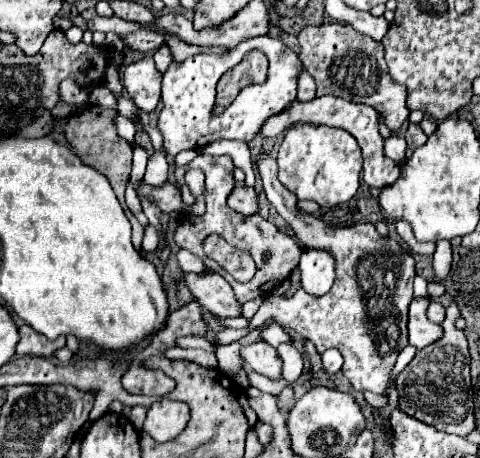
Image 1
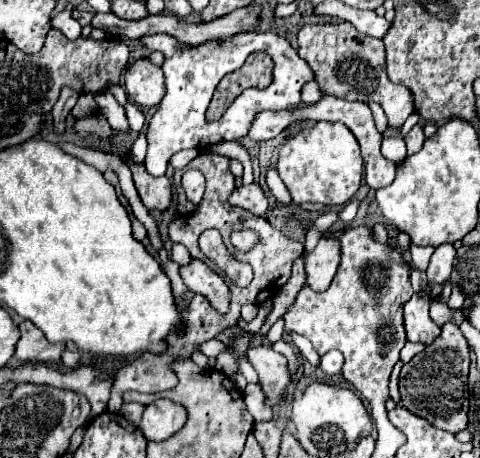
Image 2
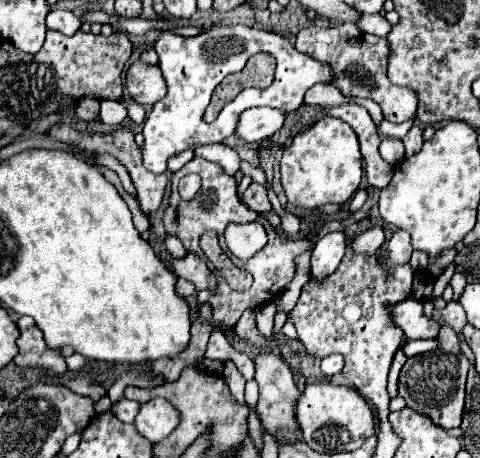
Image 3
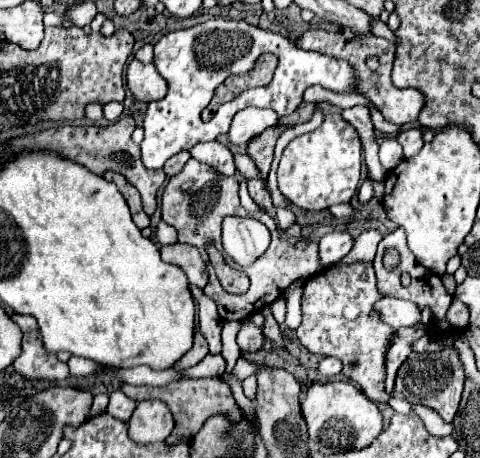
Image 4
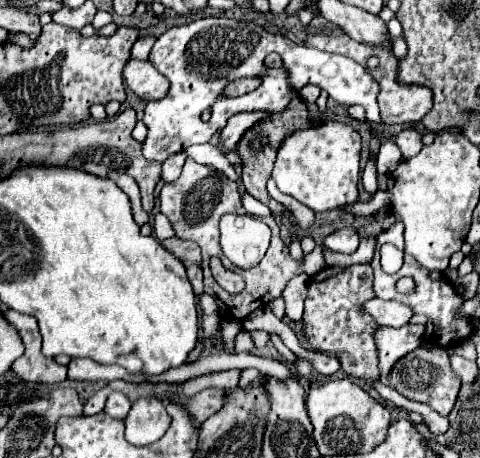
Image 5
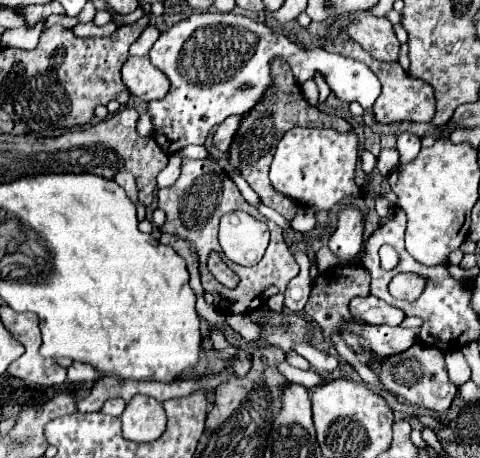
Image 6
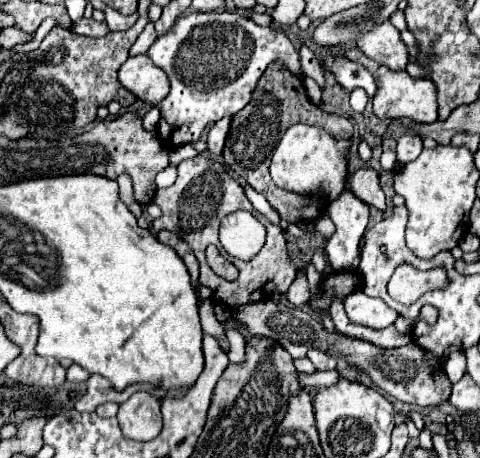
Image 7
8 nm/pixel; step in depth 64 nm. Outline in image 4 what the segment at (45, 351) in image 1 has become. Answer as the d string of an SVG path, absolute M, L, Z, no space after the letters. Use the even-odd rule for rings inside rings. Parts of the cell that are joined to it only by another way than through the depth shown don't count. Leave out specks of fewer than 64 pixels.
M12 314L12 320L20 326L22 334L24 334L24 340L22 340L22 354L14 360L14 370L18 374L22 374L24 378L28 380L50 380L50 382L62 382L68 378L68 364L60 362L56 356L48 356L44 352L44 346L42 346L42 336L40 336L40 330L38 330L38 324L36 324L36 318L32 316L24 316L24 314Z

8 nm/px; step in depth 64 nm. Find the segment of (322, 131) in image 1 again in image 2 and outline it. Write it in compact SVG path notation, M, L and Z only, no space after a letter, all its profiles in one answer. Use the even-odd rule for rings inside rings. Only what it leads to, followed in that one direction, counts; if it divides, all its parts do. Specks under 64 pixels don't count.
M322 120L284 142L278 158L278 172L292 196L292 202L298 206L306 202L320 202L326 206L346 204L352 200L362 180L360 146L344 124Z

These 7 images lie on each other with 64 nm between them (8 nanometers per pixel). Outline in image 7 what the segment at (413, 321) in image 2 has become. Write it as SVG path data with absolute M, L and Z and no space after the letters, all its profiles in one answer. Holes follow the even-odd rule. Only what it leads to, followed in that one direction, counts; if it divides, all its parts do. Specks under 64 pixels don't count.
M358 290L344 298L344 308L354 324L362 324L374 330L382 330L394 324L394 320L398 318L398 314L392 308L388 308L384 300L368 298L364 296L364 292Z

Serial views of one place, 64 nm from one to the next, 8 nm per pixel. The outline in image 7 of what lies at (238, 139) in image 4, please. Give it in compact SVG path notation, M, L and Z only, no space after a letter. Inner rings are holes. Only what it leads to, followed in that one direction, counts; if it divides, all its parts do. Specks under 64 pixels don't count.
M222 118L222 120L218 120L216 124L210 126L208 138L206 138L206 146L208 146L210 154L222 152L222 146L224 146L224 140L226 140L226 134L228 134L228 124L230 124L230 118Z

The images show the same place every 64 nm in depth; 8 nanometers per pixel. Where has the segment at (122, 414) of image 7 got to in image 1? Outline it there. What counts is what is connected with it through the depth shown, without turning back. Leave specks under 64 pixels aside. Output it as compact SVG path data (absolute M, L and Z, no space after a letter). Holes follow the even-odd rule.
M162 398L148 408L142 430L156 442L168 442L186 428L188 420L190 420L190 410L184 402Z

